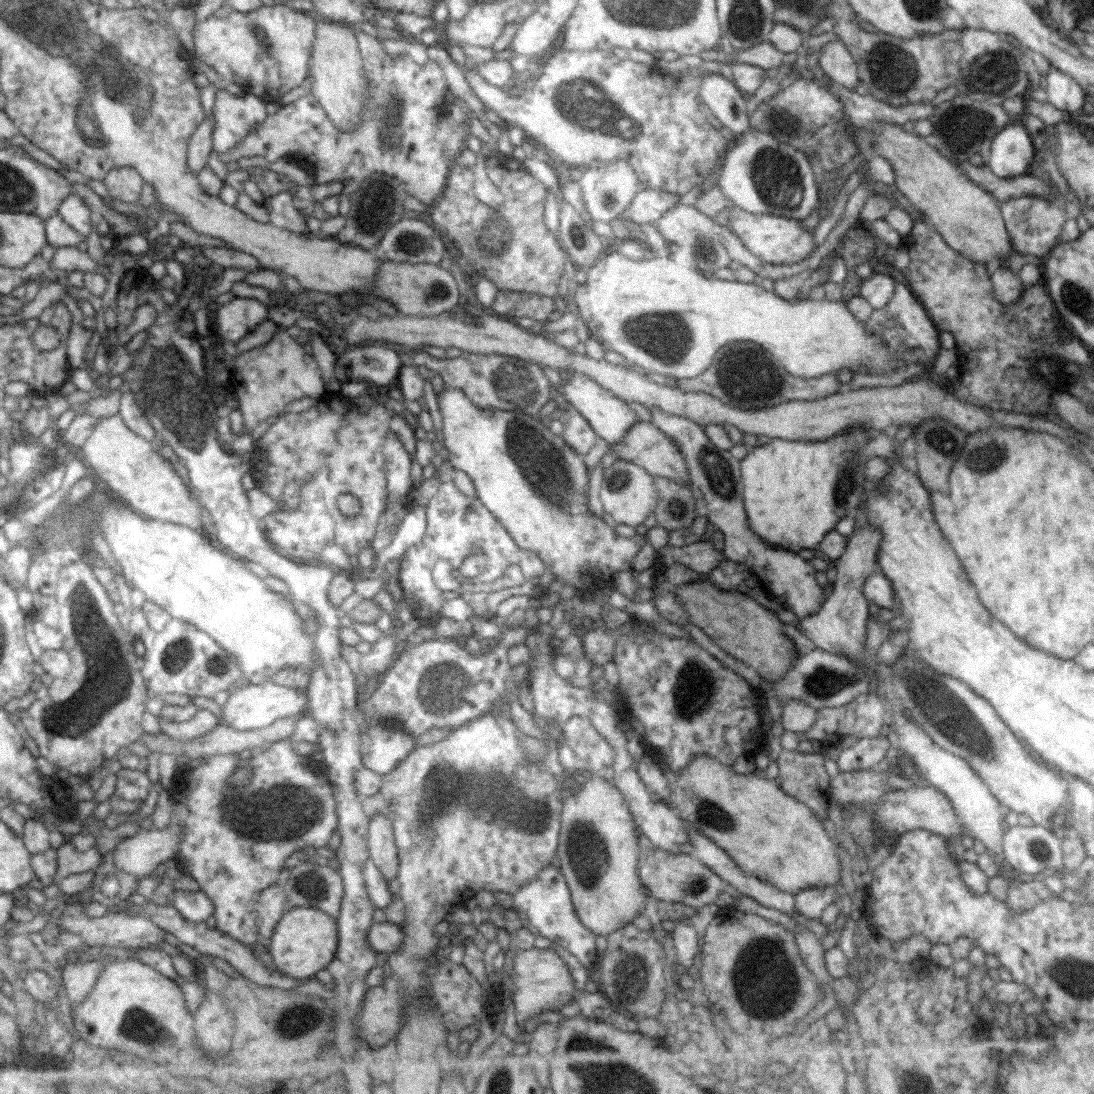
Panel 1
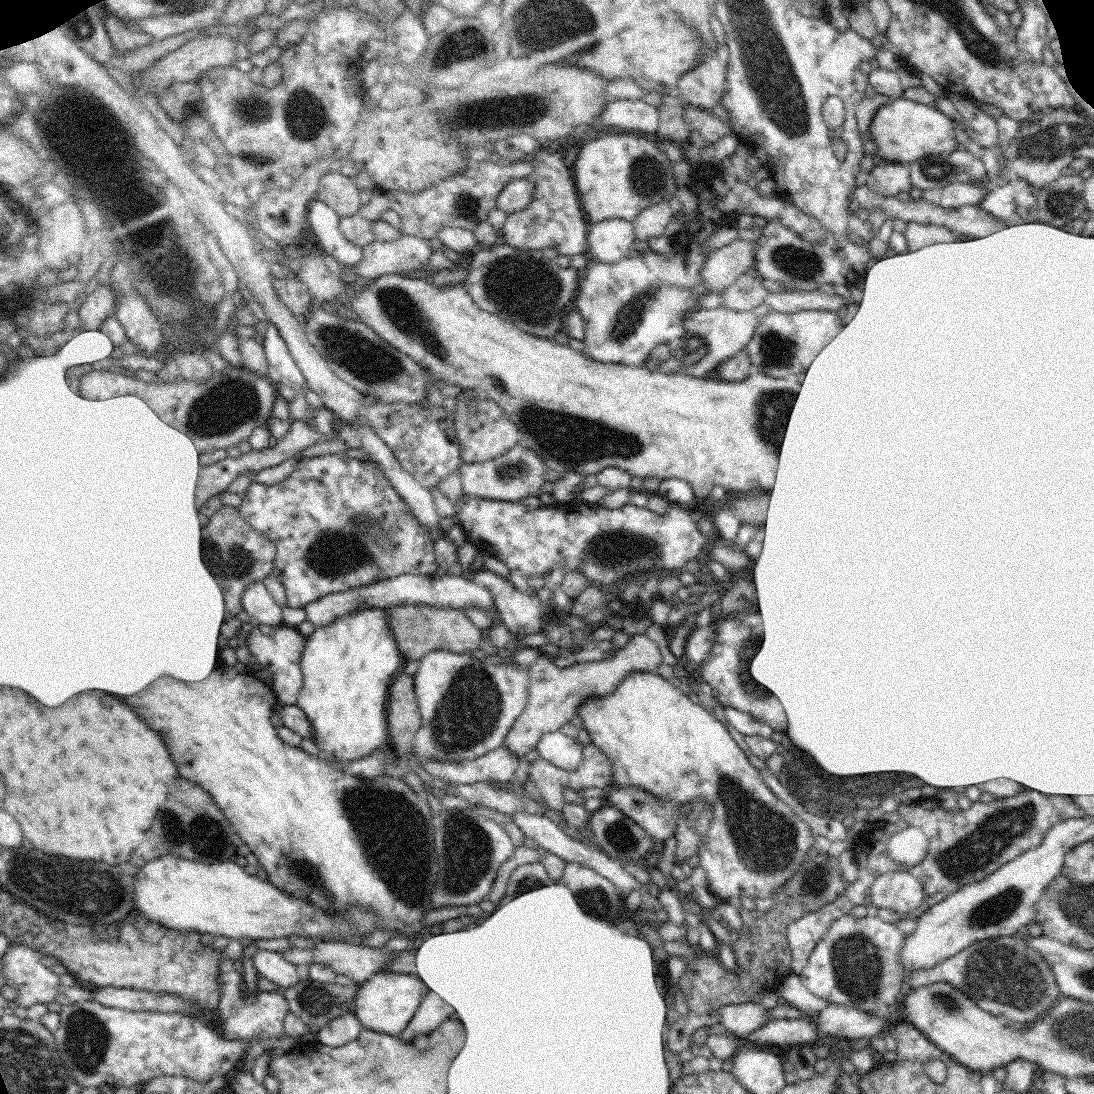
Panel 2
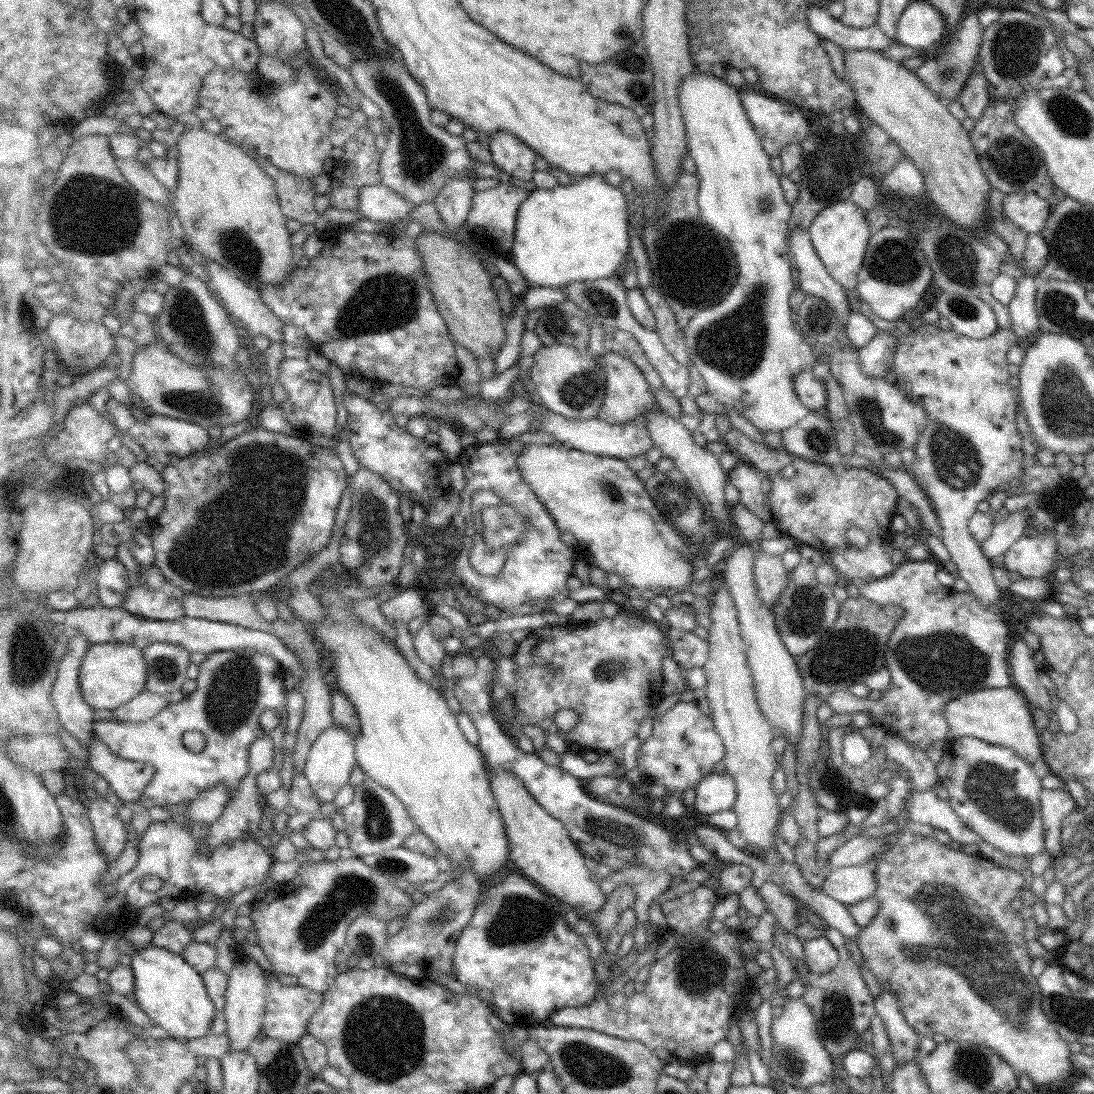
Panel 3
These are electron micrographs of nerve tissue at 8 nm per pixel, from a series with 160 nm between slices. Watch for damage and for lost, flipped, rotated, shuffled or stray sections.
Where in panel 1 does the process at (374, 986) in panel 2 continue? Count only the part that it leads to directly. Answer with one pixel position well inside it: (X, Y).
(774, 241)

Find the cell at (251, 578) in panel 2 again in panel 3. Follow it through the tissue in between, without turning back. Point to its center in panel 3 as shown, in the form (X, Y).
(358, 166)

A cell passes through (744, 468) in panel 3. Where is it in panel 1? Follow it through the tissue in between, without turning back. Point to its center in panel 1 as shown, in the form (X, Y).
(512, 305)

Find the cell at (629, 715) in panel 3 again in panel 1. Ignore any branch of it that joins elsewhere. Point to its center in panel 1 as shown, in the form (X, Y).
(332, 450)

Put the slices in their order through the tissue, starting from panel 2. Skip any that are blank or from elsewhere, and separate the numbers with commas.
2, 3, 1

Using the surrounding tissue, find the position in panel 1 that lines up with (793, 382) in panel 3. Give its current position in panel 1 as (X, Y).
(647, 273)

